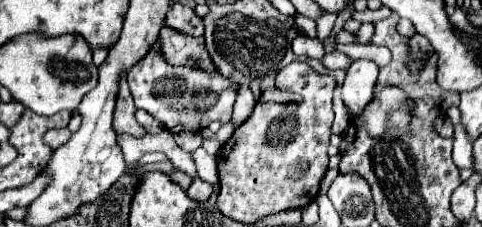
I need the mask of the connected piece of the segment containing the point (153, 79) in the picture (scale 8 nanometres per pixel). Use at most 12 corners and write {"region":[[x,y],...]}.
{"region":[[157,50],[129,70],[135,106],[171,132],[229,122],[237,86]]}

